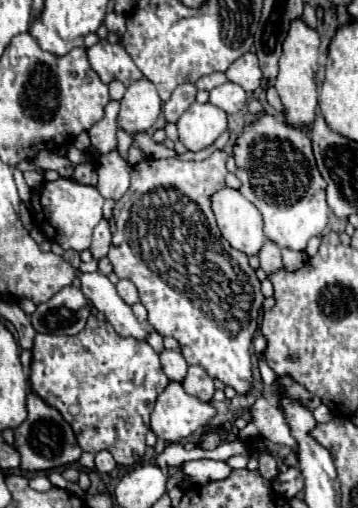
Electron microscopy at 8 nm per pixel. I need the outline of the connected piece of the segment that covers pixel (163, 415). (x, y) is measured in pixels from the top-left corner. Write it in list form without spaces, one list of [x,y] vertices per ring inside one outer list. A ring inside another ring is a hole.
[[[171,381],[157,397],[151,413],[151,429],[159,439],[177,443],[207,425],[215,415],[217,409],[211,401],[201,403],[201,399],[193,399],[193,395],[185,393],[181,383]]]

